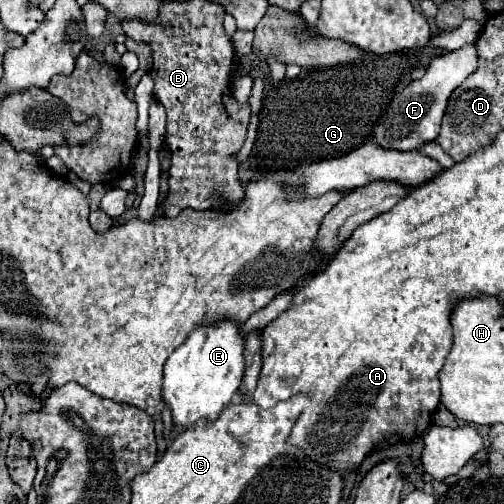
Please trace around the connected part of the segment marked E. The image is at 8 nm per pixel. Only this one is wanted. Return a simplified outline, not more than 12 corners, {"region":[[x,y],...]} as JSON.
{"region":[[241,323],[191,331],[169,355],[175,425],[219,417],[245,371]]}

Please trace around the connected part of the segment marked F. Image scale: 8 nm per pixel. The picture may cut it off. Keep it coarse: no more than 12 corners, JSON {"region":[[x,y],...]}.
{"region":[[475,43],[435,57],[373,129],[383,149],[435,141],[447,99],[477,69]]}

